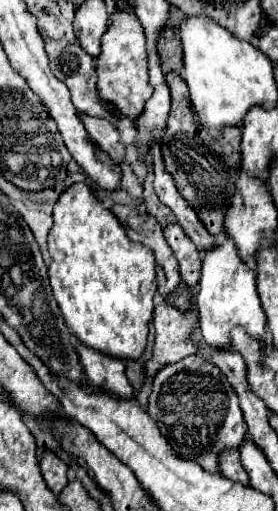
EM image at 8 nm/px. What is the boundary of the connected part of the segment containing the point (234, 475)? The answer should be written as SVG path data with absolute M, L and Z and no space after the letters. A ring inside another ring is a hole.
M230 449L228 453L224 453L224 457L220 457L220 463L222 463L222 475L224 477L228 477L232 481L238 481L242 485L248 485L248 473L240 465L238 449Z

